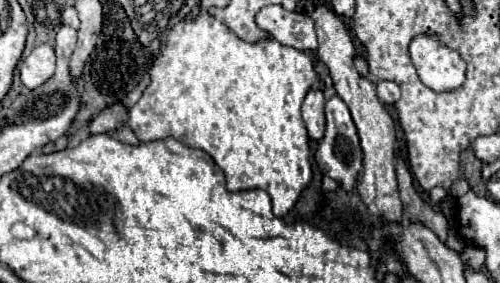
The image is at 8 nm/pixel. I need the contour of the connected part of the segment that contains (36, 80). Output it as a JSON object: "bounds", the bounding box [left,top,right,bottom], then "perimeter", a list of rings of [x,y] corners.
{"bounds":[19,44,55,90],"perimeter":[[[39,44],[33,52],[23,60],[19,68],[19,78],[25,88],[35,90],[45,84],[55,72],[55,52],[49,44]]]}

